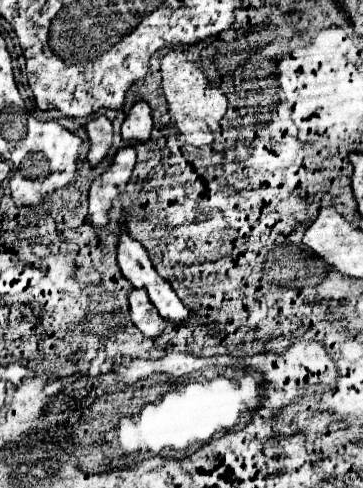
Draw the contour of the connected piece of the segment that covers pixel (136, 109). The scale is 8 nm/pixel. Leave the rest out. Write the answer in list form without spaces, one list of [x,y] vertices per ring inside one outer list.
[[[138,101],[126,115],[126,121],[122,123],[122,137],[124,139],[138,139],[148,141],[152,131],[152,115],[150,105],[146,101]]]

